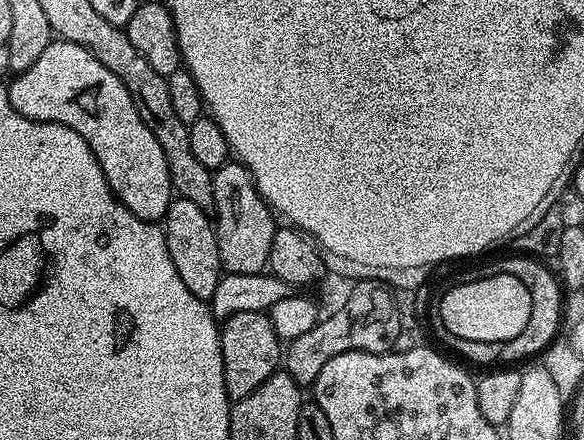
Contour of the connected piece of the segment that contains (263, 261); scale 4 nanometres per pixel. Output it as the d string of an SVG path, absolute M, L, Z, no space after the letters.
M230 160L219 169L212 171L213 175L213 209L212 213L215 215L215 229L217 231L217 243L219 244L219 256L221 257L222 267L230 274L259 274L268 267L269 253L271 252L271 240L275 236L275 232L279 229L278 223L273 223L275 219L274 211L265 203L265 198L257 191L257 186L253 182L253 177L249 174L249 169L242 166L240 161Z

